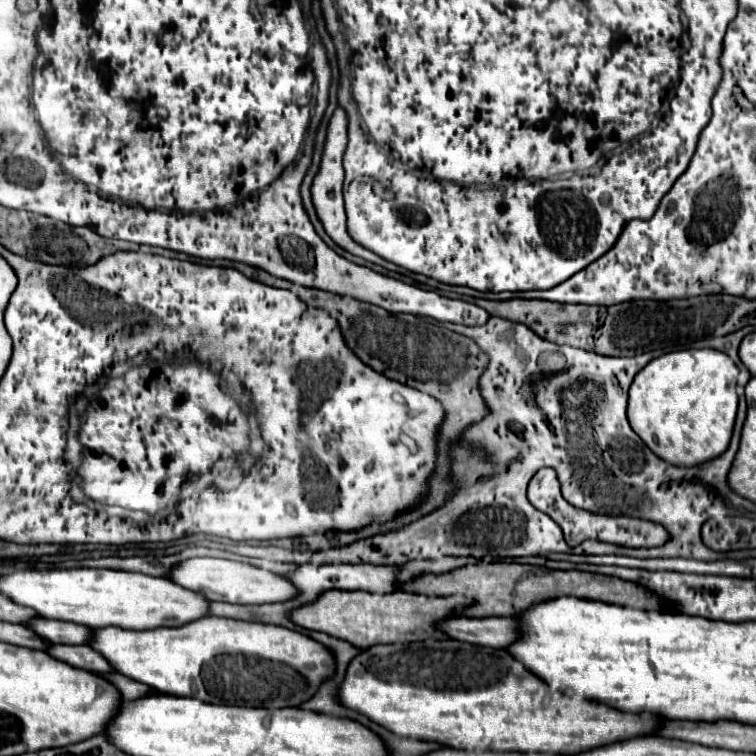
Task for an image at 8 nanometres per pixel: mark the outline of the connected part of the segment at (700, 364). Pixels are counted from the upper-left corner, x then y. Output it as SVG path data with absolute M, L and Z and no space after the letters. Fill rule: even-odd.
M685 349L653 359L629 389L627 419L643 443L663 461L693 467L727 451L737 415L739 369L721 351Z

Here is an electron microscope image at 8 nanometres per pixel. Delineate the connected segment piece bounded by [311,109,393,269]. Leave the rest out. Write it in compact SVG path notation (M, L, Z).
M335 109L335 113L331 115L329 119L329 125L327 125L327 139L325 139L325 145L323 145L323 155L321 155L321 163L319 163L319 171L317 175L313 177L313 183L311 183L311 199L313 199L313 205L315 205L315 211L317 211L317 217L319 221L323 223L323 229L327 231L327 235L339 245L343 247L345 251L349 251L351 255L357 255L357 257L363 257L365 261L369 263L375 263L375 265L381 265L385 269L393 269L393 265L385 259L381 259L379 255L371 253L369 249L365 249L363 245L355 243L349 233L347 233L347 225L345 225L345 209L343 209L343 195L341 195L341 187L343 187L343 153L345 153L345 143L347 143L347 127L345 127L345 111L341 109Z

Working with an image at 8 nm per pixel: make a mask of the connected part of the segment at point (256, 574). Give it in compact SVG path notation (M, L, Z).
M195 557L179 563L171 575L171 581L203 593L209 601L225 601L225 603L241 603L241 605L263 605L263 603L283 603L297 595L297 587L285 579L283 575L227 559L211 559L211 557Z

